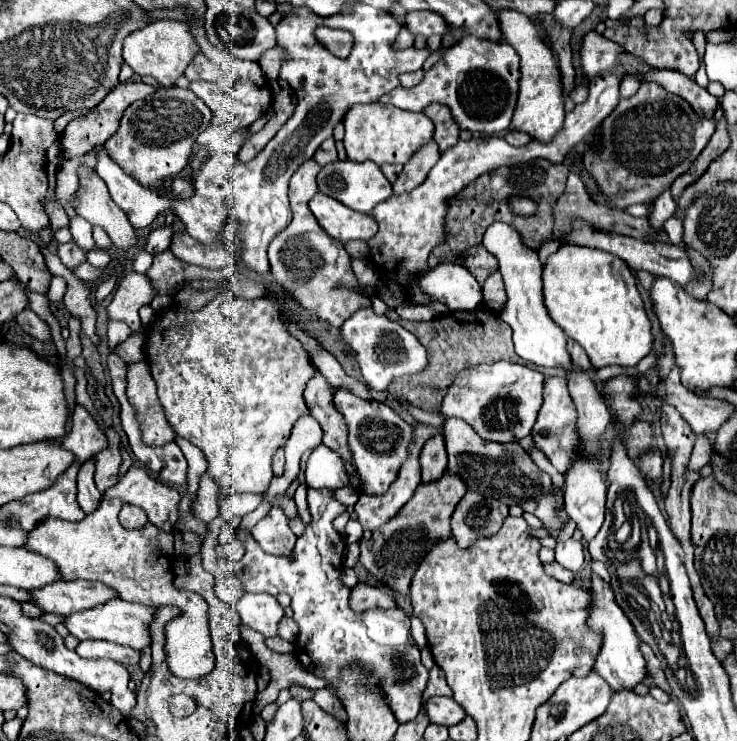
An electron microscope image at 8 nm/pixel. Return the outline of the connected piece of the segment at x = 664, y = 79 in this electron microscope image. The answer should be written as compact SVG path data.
M654 70L652 74L646 76L646 82L658 82L662 84L668 92L688 100L694 108L694 80L680 74L680 72L672 72L672 70Z

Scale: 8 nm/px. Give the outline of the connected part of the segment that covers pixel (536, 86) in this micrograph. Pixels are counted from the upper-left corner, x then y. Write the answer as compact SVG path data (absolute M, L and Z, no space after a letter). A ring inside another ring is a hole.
M500 10L498 16L504 40L518 52L520 70L522 70L518 106L508 130L522 130L540 142L550 142L552 134L562 130L564 122L562 84L560 84L560 72L556 68L556 56L552 48L546 42L542 42L536 24L526 14L516 10Z

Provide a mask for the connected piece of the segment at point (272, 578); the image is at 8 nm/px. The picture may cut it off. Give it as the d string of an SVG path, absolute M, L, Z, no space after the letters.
M308 488L308 508L312 522L296 540L290 556L266 554L256 546L252 536L246 536L244 558L236 564L226 564L226 570L244 584L246 592L286 592L292 598L290 606L294 610L294 620L300 626L294 652L304 668L318 672L322 678L336 680L338 670L344 664L364 662L384 678L382 690L398 722L408 722L416 718L428 682L428 670L422 666L420 650L410 636L410 618L402 608L372 608L356 612L348 606L350 588L340 580L346 542L332 526L332 520L346 512L346 506L334 498L334 490Z

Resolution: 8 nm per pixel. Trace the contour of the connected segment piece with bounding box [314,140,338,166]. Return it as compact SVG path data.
M324 140L324 142L320 144L320 150L316 150L316 154L314 154L314 160L316 160L320 166L338 160L338 154L336 154L336 146L334 146L334 142L332 142L332 154L328 154L328 150L324 150L324 146L328 146L328 140Z

